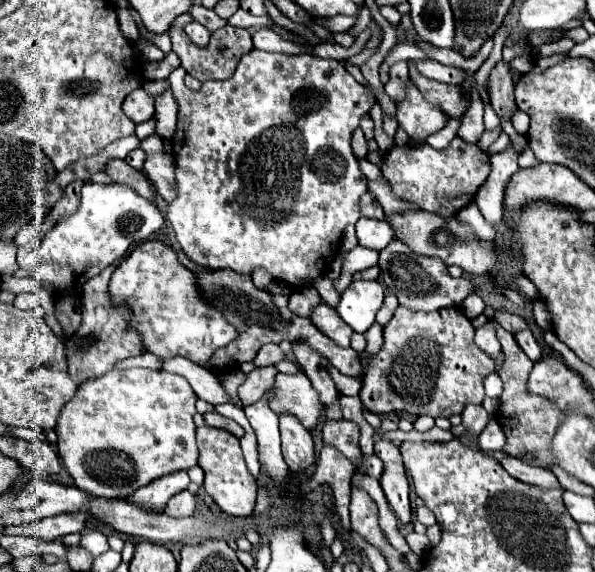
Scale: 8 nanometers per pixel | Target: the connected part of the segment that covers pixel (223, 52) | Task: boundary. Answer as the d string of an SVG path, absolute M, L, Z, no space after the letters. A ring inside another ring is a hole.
M230 24L224 26L220 32L216 30L216 32L212 34L210 46L208 46L206 50L198 50L198 46L194 46L194 44L186 38L184 30L178 28L178 26L170 26L168 34L170 34L170 40L172 40L172 52L178 54L178 58L182 60L184 70L186 70L192 78L196 78L196 80L200 80L200 82L206 82L206 80L226 80L226 78L230 78L230 76L234 74L234 70L236 70L240 58L254 48L254 46L252 46L250 32L248 32L246 28L236 28L236 26L230 26Z

